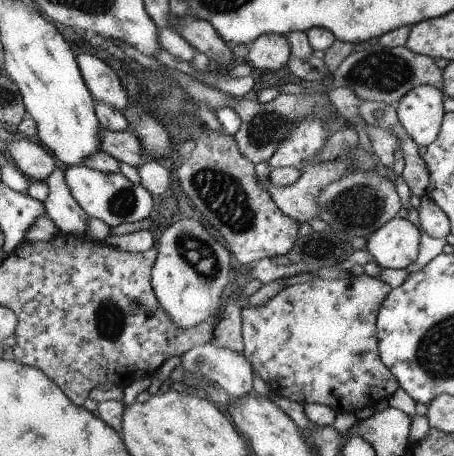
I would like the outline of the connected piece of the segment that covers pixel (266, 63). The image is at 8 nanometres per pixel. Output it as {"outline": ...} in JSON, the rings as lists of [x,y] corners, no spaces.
{"outline":[[[266,34],[254,40],[246,56],[254,68],[275,72],[287,64],[291,53],[288,38]]]}

